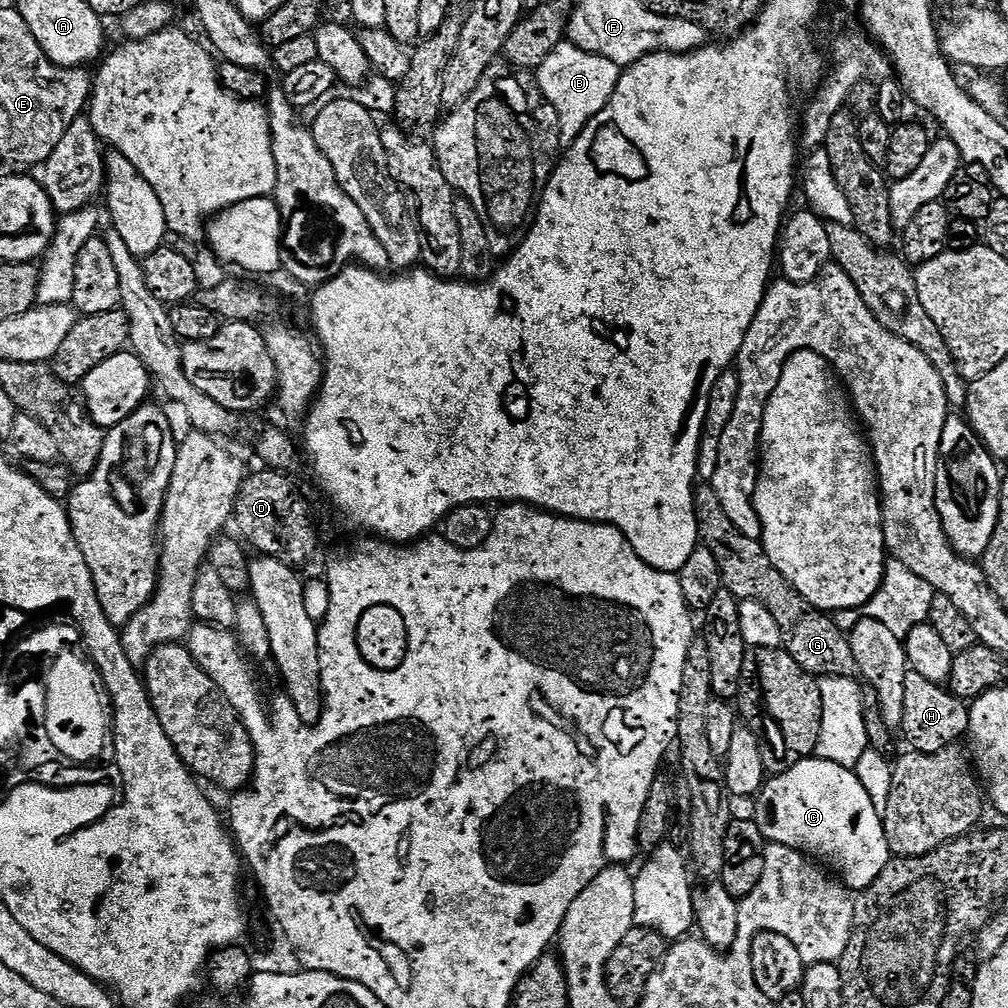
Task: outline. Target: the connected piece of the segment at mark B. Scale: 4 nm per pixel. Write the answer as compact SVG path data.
M569 40L560 43L551 51L540 68L536 70L543 96L554 106L559 118L559 140L561 147L567 148L577 140L594 114L605 108L606 102L613 96L621 67L600 55L582 51Z

